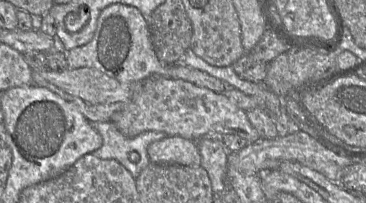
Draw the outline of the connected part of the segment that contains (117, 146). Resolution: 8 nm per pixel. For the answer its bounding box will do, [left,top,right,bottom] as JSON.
[91,121,172,179]

